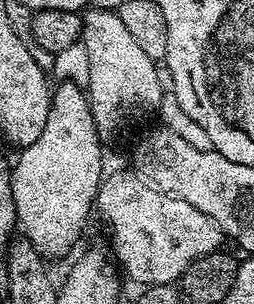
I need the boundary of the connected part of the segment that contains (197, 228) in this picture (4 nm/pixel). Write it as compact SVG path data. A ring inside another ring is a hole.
M126 170L102 181L95 203L96 213L101 213L109 229L115 261L126 279L134 278L145 288L168 286L176 283L195 260L222 249L223 235L215 220L183 200L161 194L154 186L142 182L136 173Z

